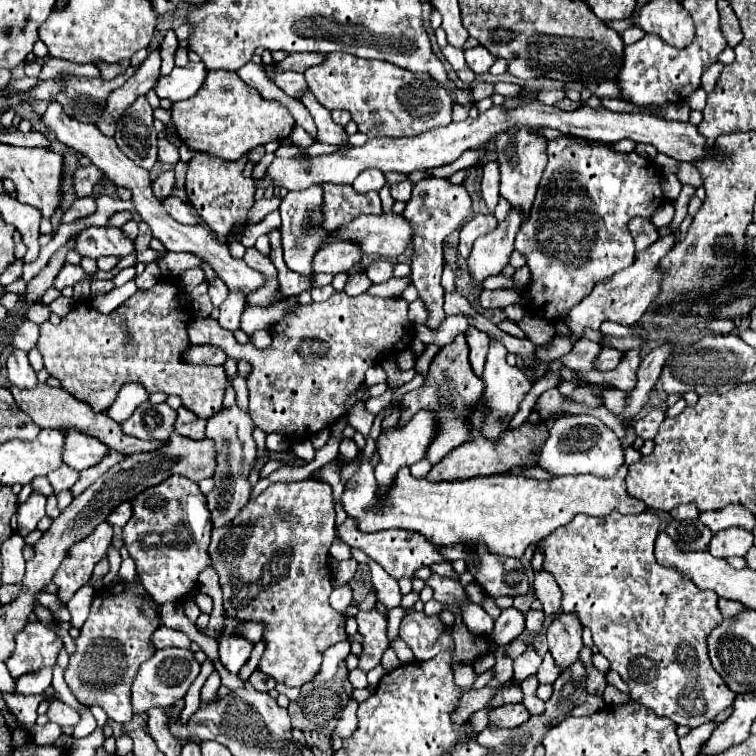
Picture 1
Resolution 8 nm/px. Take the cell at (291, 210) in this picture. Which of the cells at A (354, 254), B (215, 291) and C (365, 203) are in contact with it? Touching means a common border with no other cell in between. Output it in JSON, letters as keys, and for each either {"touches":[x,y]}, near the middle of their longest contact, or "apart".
{"A":{"touches":[316,253]},"B":"apart","C":{"touches":[322,210]}}

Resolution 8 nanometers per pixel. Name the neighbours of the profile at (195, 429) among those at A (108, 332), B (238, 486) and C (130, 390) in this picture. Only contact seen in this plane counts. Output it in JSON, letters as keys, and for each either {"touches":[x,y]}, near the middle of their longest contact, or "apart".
{"A":{"touches":[193,412]},"B":{"touches":[205,429]},"C":"apart"}

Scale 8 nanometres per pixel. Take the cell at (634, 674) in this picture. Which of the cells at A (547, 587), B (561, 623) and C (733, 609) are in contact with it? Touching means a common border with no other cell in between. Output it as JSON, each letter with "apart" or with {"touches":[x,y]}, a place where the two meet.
{"A":{"touches":[558,586]},"B":{"touches":[574,616]},"C":{"touches":[720,608]}}

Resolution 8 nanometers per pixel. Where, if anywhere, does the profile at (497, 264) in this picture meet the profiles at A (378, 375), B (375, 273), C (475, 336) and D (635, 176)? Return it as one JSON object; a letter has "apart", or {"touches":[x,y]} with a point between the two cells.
{"A":"apart","B":"apart","C":"apart","D":{"touches":[516,235]}}

